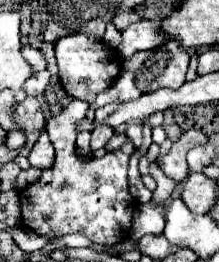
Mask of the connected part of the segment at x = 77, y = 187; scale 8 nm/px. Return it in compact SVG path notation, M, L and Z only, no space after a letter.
M73 99L59 115L51 117L45 125L45 131L49 133L49 139L55 147L55 163L51 169L45 169L41 177L31 183L27 189L19 193L21 197L21 219L25 223L25 229L37 233L37 235L67 235L67 233L83 233L93 243L101 245L115 245L123 239L127 239L131 229L131 217L135 211L135 199L129 193L129 157L133 153L133 143L127 141L119 151L103 155L103 159L81 159L76 153L76 138L79 134L77 126L85 118L89 105L85 101Z

